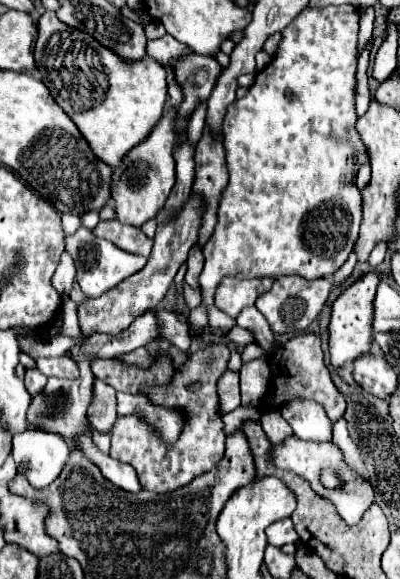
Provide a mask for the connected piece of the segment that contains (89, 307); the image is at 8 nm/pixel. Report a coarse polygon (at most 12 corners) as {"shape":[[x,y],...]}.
{"shape":[[199,204],[157,226],[145,268],[77,306],[83,336],[153,310],[199,236]]}

